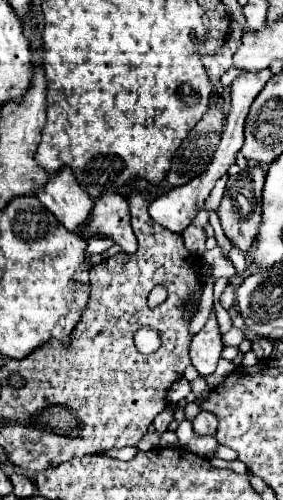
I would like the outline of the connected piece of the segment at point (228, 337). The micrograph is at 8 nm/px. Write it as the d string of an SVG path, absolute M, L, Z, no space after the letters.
M230 327L224 335L222 335L222 343L228 347L238 347L244 341L244 333L236 327Z

